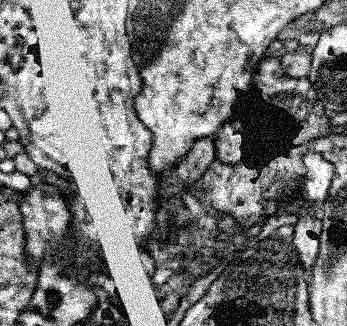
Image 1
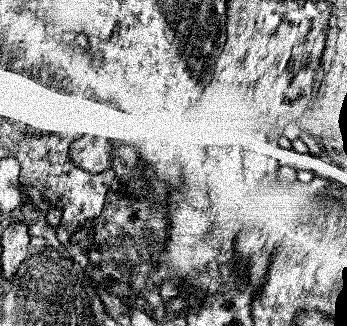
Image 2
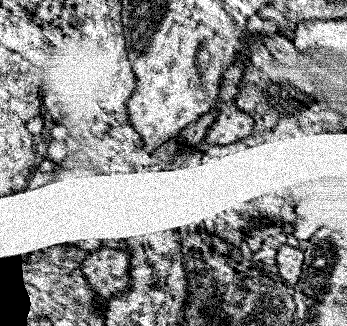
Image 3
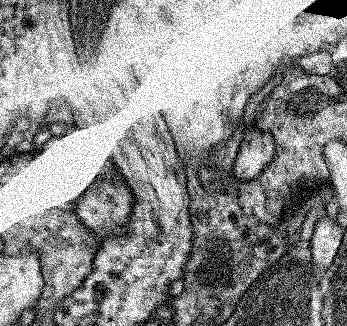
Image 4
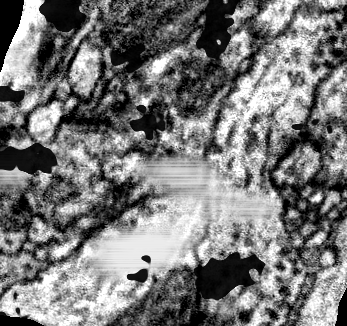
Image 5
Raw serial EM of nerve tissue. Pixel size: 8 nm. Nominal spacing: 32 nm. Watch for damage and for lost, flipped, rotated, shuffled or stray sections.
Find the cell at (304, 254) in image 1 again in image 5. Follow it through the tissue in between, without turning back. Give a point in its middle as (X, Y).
(87, 65)

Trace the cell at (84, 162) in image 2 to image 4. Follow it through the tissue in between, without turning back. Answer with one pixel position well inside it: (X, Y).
(257, 149)

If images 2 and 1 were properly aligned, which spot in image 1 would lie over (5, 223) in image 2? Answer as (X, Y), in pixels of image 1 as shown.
(320, 213)

